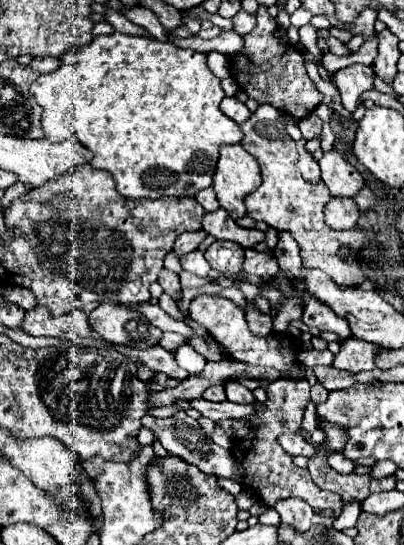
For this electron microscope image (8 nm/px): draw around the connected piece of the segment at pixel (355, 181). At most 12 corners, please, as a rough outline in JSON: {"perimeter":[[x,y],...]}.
{"perimeter":[[335,149],[319,161],[321,179],[333,197],[353,197],[361,173]]}

